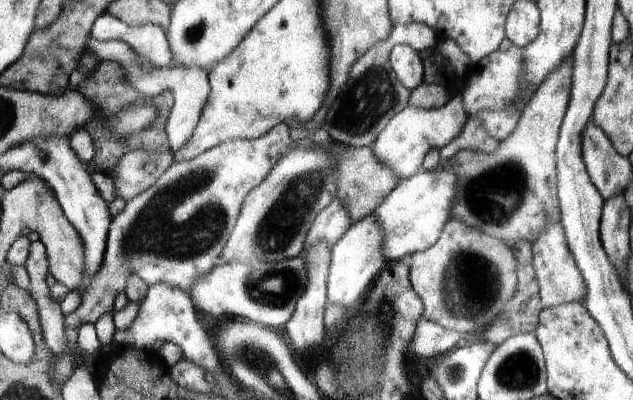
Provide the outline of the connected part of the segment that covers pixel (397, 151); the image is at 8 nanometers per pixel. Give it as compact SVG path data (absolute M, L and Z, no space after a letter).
M455 91L441 108L425 108L409 103L386 124L370 146L375 156L395 173L398 183L419 171L425 159L424 155L431 149L440 150L458 137L468 116L463 105L463 94Z

